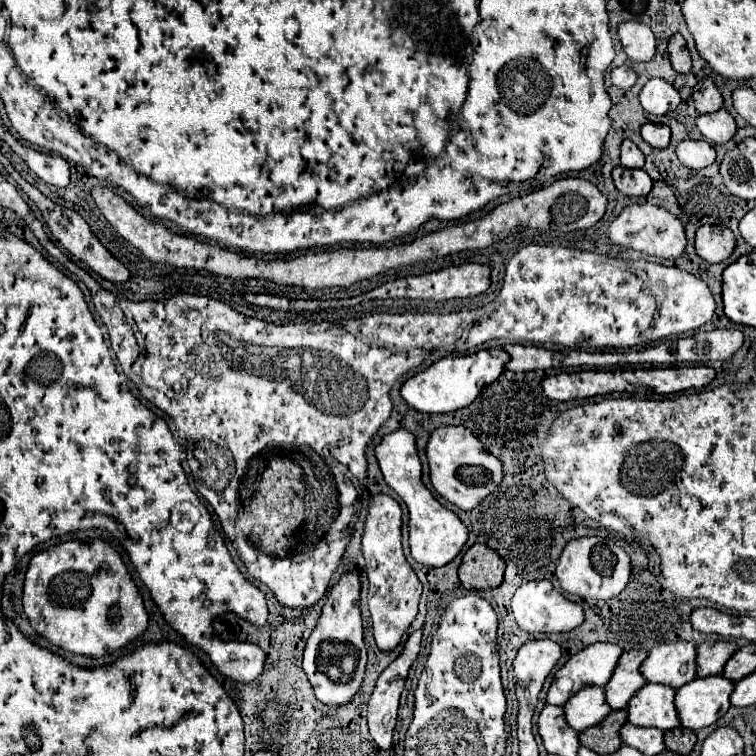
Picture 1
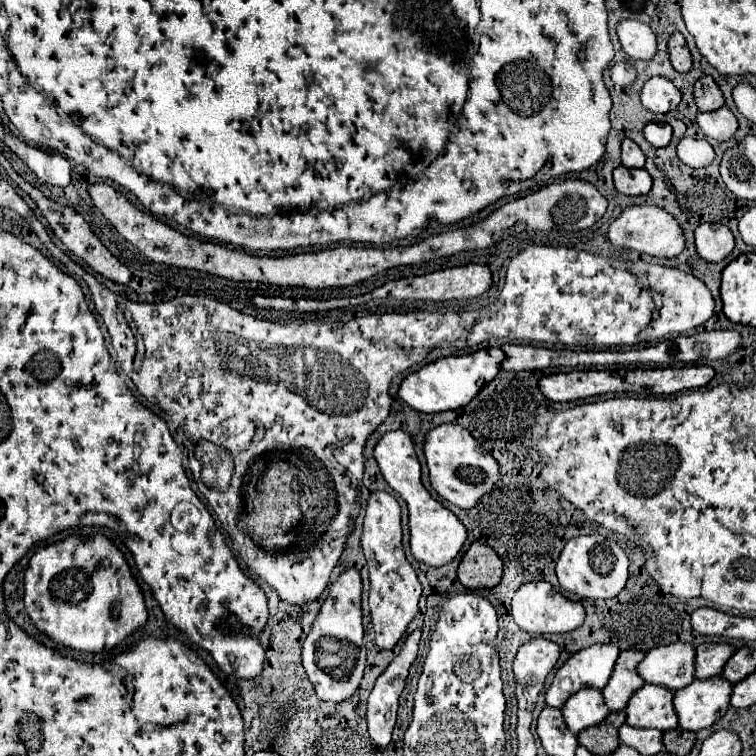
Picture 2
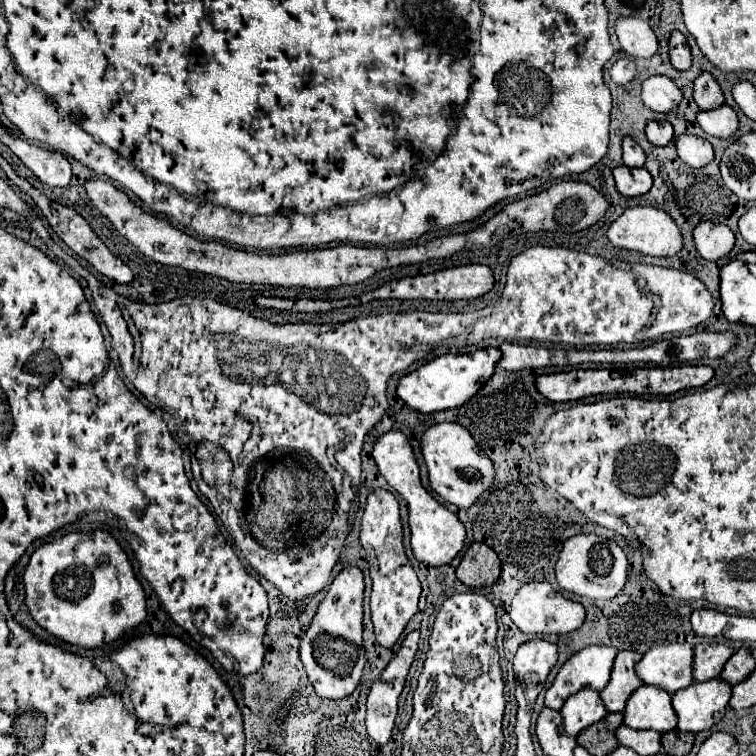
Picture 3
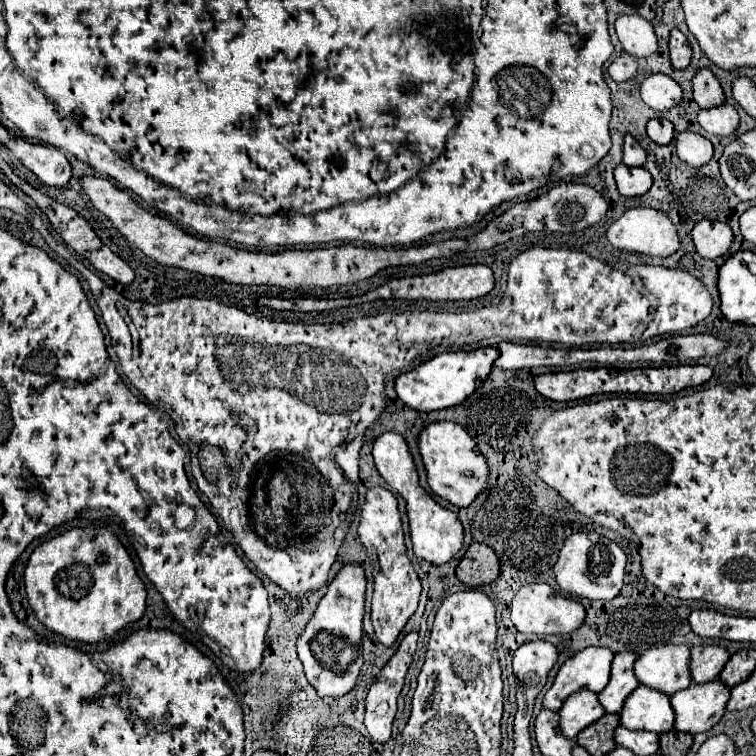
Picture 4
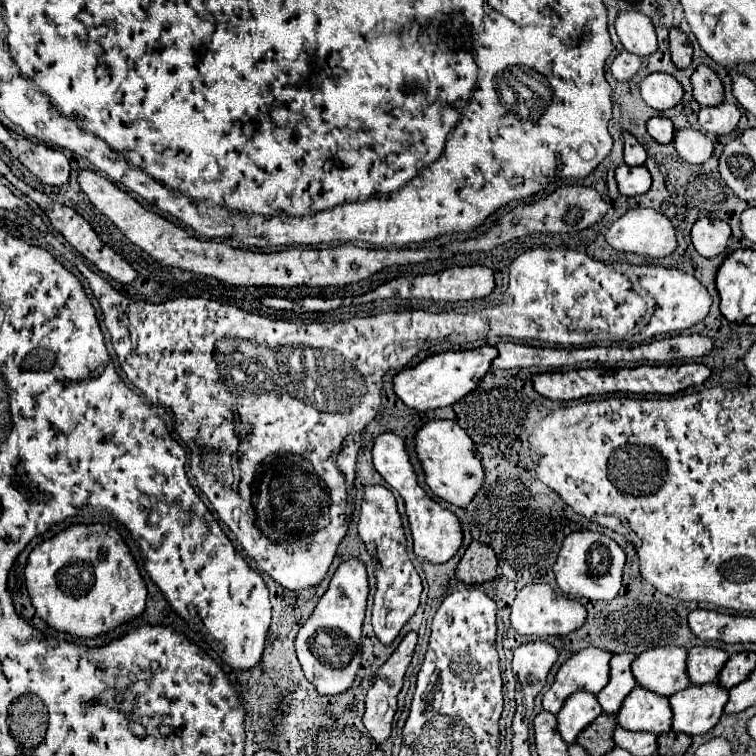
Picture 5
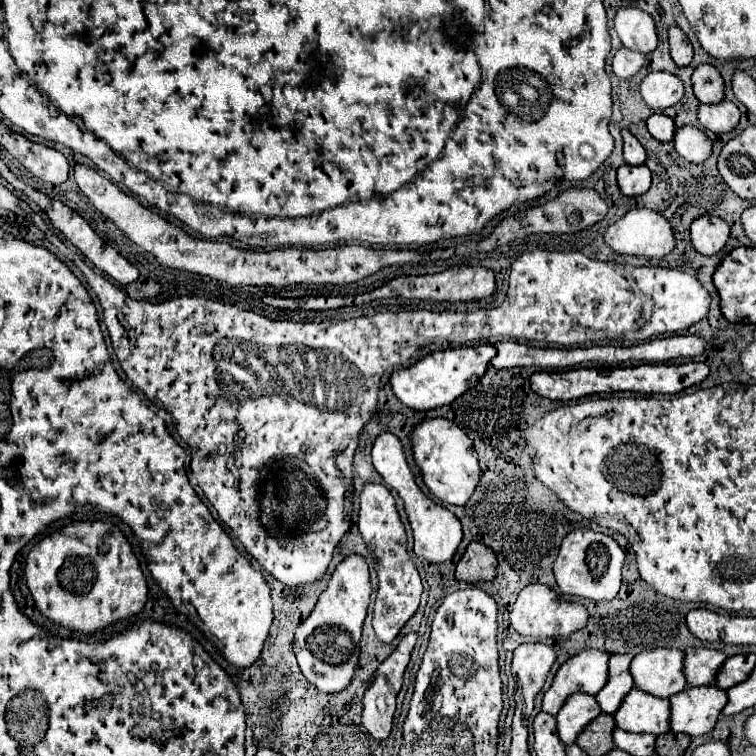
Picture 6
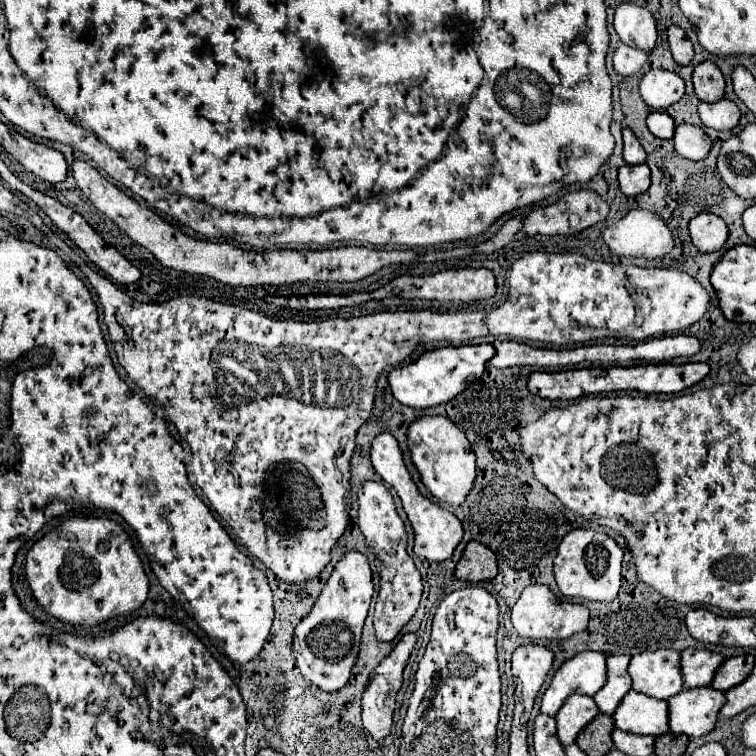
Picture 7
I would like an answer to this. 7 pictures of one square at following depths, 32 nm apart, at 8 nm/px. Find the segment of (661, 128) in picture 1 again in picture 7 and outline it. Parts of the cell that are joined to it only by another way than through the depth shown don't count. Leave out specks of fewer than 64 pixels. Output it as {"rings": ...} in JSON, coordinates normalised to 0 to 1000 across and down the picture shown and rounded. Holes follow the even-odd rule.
{"rings":[[[860,148],[854,161],[857,161],[860,175],[865,175],[876,185],[886,185],[889,177],[892,177],[892,169],[894,169],[892,156],[881,148]]]}

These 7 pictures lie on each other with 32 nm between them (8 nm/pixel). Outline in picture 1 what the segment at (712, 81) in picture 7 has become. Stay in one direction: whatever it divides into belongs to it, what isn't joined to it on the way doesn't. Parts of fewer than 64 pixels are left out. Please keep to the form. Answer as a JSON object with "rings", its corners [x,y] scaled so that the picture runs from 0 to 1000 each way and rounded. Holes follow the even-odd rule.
{"rings":[[[931,103],[926,106],[921,114],[918,114],[918,135],[921,135],[921,146],[926,151],[939,151],[939,148],[947,148],[955,143],[958,132],[955,132],[955,124],[952,119],[947,116],[947,111],[942,108],[942,103]]]}

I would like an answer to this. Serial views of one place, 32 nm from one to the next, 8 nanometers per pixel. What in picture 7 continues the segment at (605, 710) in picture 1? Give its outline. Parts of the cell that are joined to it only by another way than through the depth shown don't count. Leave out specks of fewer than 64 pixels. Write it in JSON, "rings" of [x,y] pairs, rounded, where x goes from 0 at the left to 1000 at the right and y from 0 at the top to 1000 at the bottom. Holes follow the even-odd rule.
{"rings":[[[757,918],[735,944],[738,979],[746,987],[757,984],[767,966],[786,952],[786,947],[791,947],[791,934],[786,934],[786,926],[772,918]]]}

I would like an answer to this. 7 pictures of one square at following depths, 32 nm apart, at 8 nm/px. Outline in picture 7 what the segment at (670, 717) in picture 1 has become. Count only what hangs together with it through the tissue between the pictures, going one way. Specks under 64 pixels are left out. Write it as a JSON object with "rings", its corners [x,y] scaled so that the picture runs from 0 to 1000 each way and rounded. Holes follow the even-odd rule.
{"rings":[[[833,913],[823,923],[810,950],[812,960],[825,968],[854,974],[873,974],[884,968],[881,929],[860,923],[854,918],[841,918],[839,913]]]}

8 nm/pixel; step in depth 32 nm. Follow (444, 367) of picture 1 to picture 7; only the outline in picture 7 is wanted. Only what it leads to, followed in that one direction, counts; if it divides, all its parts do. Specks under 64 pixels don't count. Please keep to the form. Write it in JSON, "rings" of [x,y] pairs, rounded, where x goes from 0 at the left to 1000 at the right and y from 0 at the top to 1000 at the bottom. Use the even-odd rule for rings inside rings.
{"rings":[[[630,455],[630,458],[590,458],[590,460],[577,460],[569,466],[561,466],[553,476],[548,476],[545,481],[521,487],[513,495],[513,508],[519,516],[519,524],[542,540],[571,540],[579,537],[585,532],[593,532],[595,526],[601,526],[603,521],[608,521],[608,516],[614,516],[616,508],[627,505],[627,500],[635,500],[643,479],[656,468],[651,455]]]}

